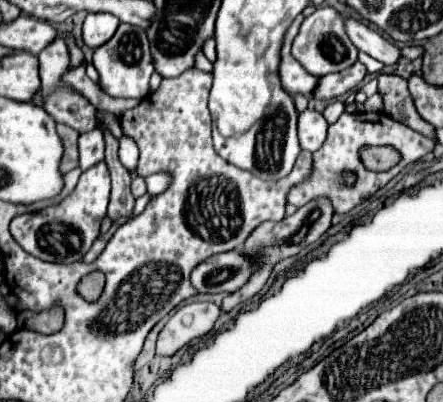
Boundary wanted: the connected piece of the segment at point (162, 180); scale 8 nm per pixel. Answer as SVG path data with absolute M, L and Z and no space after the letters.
M164 171L146 177L148 195L150 195L150 197L156 197L156 195L164 193L164 191L170 187L170 183L172 183L172 177L170 177L170 173L164 173Z

